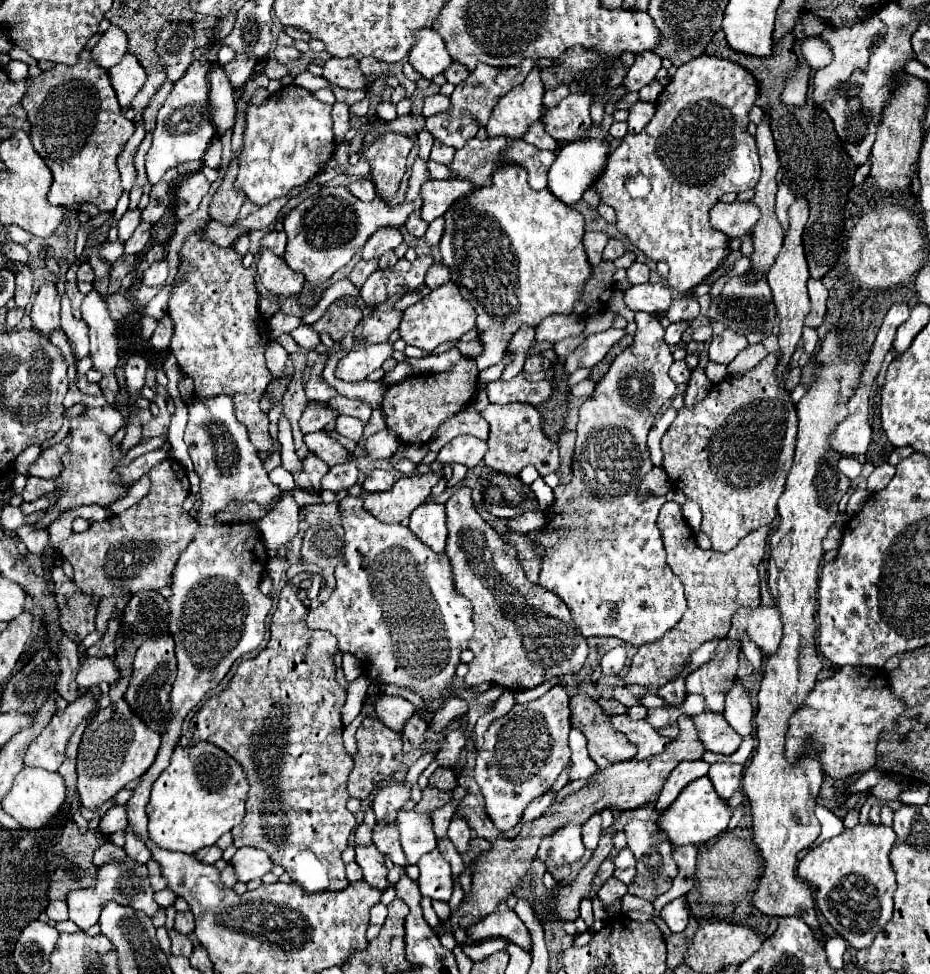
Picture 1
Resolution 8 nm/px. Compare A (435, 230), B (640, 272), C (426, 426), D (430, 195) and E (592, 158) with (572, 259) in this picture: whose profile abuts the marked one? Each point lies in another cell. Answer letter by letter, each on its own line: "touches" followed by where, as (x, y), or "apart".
A: touches (443, 230)
B: apart
C: touches (476, 365)
D: touches (457, 199)
E: touches (558, 198)

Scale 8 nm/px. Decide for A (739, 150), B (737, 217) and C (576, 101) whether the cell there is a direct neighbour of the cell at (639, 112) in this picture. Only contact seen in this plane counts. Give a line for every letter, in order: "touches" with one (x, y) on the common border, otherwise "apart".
A: touches (646, 124)
B: apart
C: apart

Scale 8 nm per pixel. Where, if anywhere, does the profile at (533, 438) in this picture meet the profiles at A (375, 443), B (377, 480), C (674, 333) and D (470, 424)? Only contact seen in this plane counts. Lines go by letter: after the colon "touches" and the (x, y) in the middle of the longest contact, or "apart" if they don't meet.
A: apart
B: apart
C: apart
D: touches (488, 425)

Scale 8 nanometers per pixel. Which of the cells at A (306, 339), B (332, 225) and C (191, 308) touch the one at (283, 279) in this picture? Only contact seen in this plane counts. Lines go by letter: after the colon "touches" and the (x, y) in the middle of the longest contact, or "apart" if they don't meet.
A: apart
B: touches (294, 269)
C: touches (255, 275)

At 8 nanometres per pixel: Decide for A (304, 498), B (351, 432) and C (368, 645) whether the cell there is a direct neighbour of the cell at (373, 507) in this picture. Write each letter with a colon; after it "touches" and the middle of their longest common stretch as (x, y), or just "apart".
A: apart
B: apart
C: touches (374, 516)

